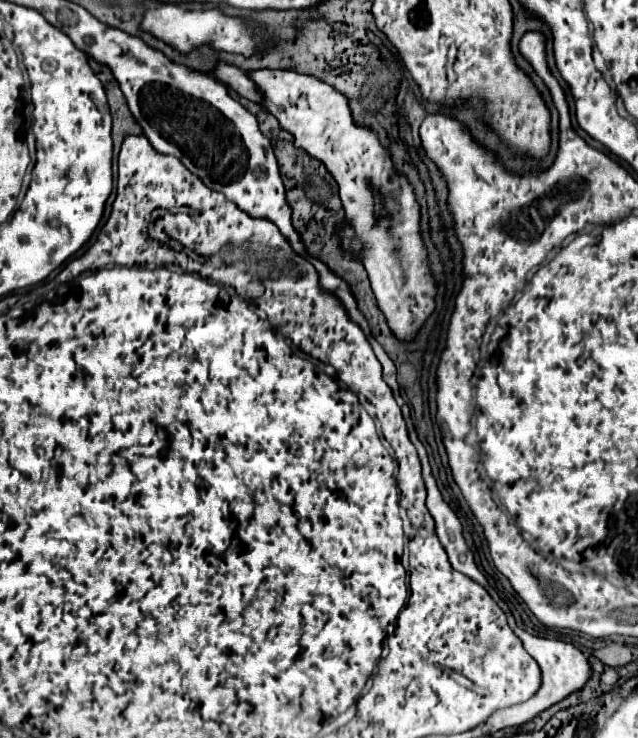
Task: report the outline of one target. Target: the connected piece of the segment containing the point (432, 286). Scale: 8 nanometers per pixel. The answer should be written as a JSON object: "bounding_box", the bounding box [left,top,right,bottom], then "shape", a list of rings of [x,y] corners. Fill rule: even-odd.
{"bounding_box":[249,69,437,341],"shape":[[[261,69],[251,71],[249,77],[253,77],[265,93],[265,109],[295,137],[295,147],[303,147],[311,157],[319,159],[339,185],[345,215],[365,241],[363,265],[377,305],[393,335],[399,341],[413,341],[435,311],[437,281],[433,279],[429,255],[421,239],[421,205],[415,199],[409,179],[395,171],[391,155],[379,143],[377,133],[369,127],[355,125],[349,99],[331,85],[295,71]],[[369,183],[381,191],[389,219],[377,221],[373,217],[373,193]]]}

